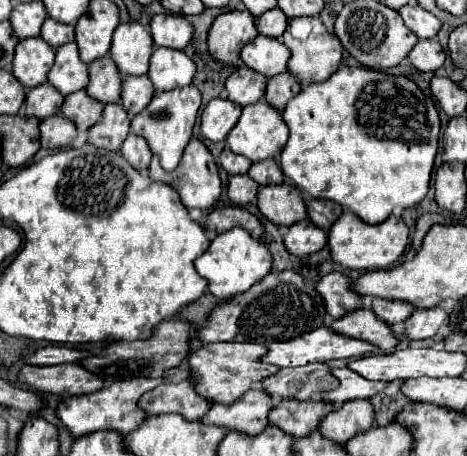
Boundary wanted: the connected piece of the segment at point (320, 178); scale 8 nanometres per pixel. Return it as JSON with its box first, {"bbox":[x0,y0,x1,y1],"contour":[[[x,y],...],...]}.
{"bbox":[281,67,441,223],"contour":[[[339,67],[327,81],[317,81],[313,85],[307,85],[299,95],[295,95],[287,107],[283,109],[283,119],[289,125],[289,141],[281,151],[281,169],[285,173],[287,179],[291,179],[295,183],[295,187],[313,199],[329,199],[339,203],[341,207],[347,207],[349,211],[353,211],[357,217],[361,217],[365,223],[381,223],[385,221],[395,209],[407,209],[417,205],[419,201],[423,201],[423,197],[429,191],[429,181],[431,181],[431,171],[433,171],[433,163],[435,163],[435,155],[437,155],[437,147],[439,147],[439,131],[441,131],[441,121],[439,121],[439,113],[437,107],[433,103],[433,99],[429,95],[425,95],[411,79],[403,77],[403,75],[389,75],[383,71],[373,71],[367,67]]]}

